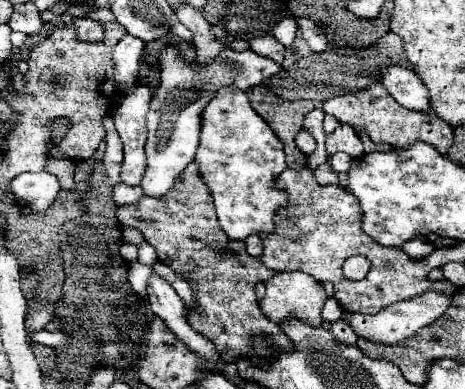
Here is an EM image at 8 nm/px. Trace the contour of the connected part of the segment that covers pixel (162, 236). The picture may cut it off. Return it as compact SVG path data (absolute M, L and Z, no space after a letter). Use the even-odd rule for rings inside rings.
M189 163L185 171L177 177L173 189L159 199L141 197L137 205L127 205L117 209L117 219L123 225L141 229L145 241L149 241L159 261L171 267L175 273L181 273L195 289L195 307L189 313L189 323L195 331L211 339L225 361L235 363L241 357L251 359L253 339L261 337L269 343L271 353L291 353L293 341L271 323L259 309L255 297L255 285L273 277L273 269L267 269L259 257L253 257L245 251L243 241L233 241L225 237L223 229L217 225L213 197L205 185L199 165Z

